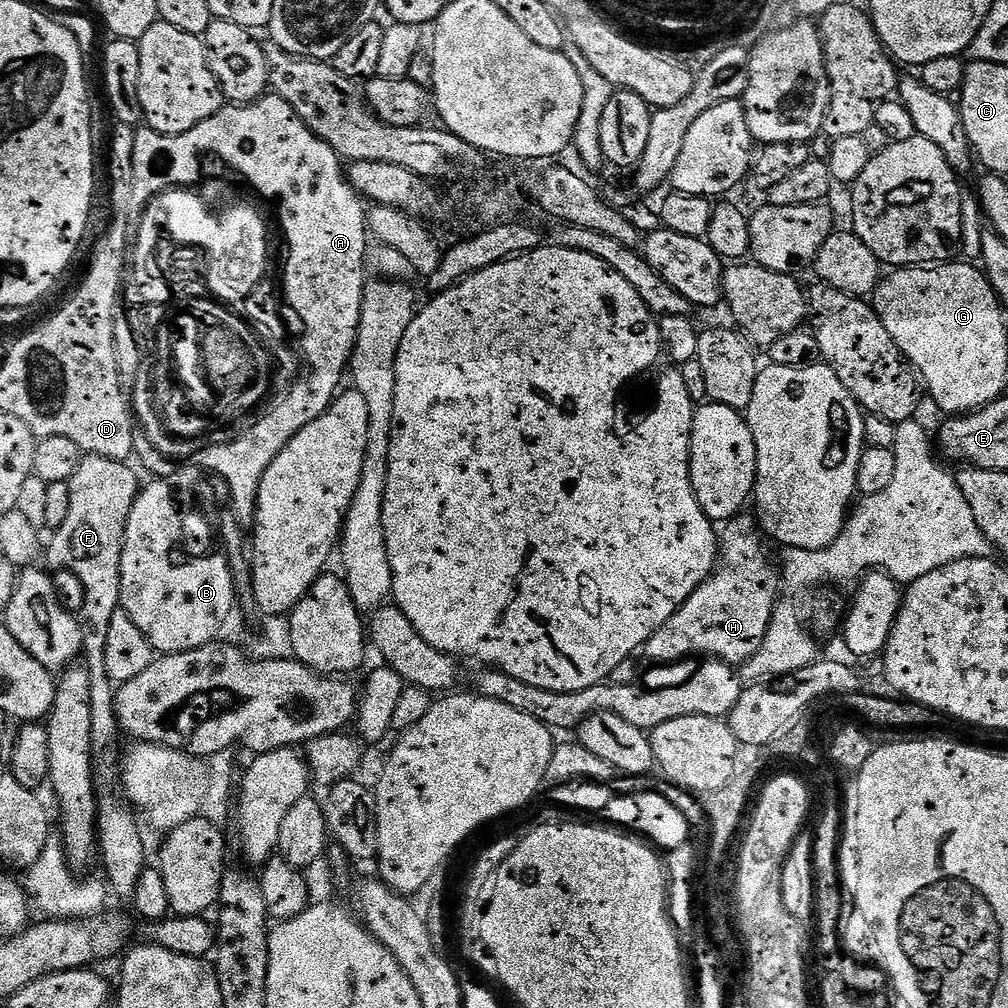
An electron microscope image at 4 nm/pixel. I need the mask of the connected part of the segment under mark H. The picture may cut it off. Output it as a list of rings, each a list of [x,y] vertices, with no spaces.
[[[737,514],[732,519],[723,521],[718,532],[718,563],[712,569],[711,575],[703,580],[690,594],[690,598],[682,602],[680,609],[652,634],[642,649],[643,655],[648,655],[660,664],[668,664],[671,660],[680,660],[683,656],[701,652],[701,657],[725,660],[733,666],[743,666],[756,653],[770,626],[770,618],[781,595],[780,588],[782,592],[782,572],[774,556],[768,553],[768,548],[764,545],[766,540],[757,517],[752,514],[744,515]]]

